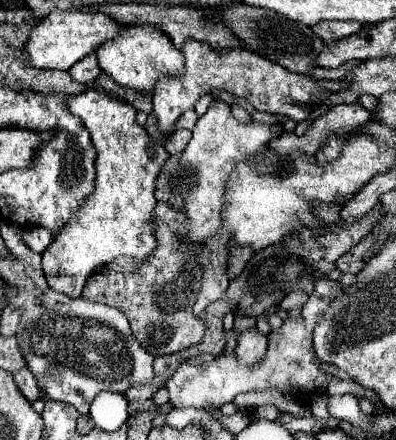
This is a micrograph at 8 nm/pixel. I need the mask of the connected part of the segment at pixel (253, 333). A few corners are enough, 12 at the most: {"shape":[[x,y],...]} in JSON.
{"shape":[[256,327],[240,333],[236,355],[242,365],[264,357],[266,335]]}

